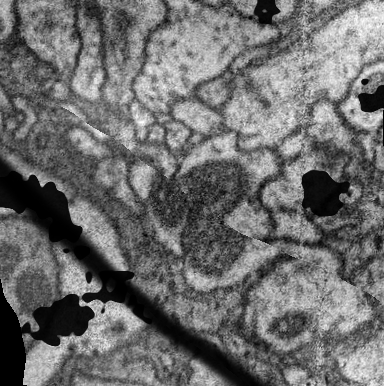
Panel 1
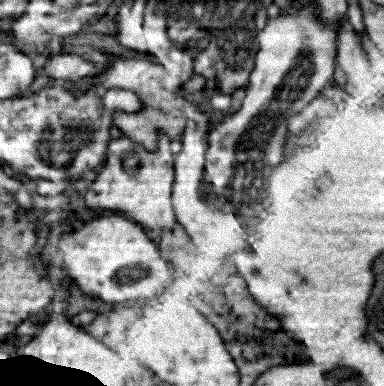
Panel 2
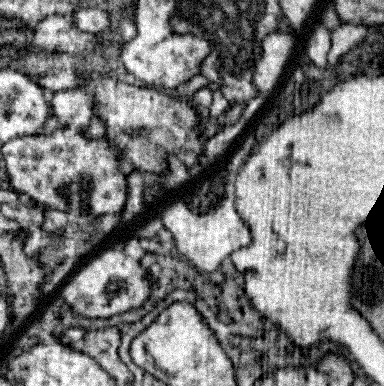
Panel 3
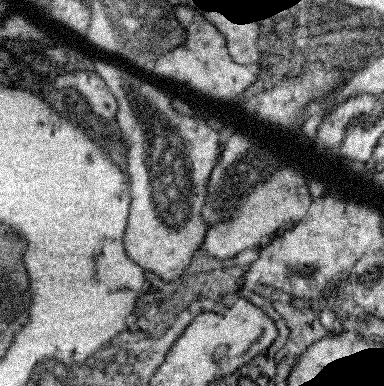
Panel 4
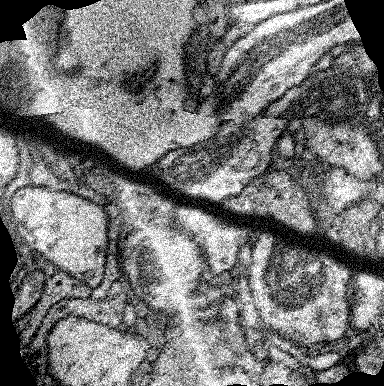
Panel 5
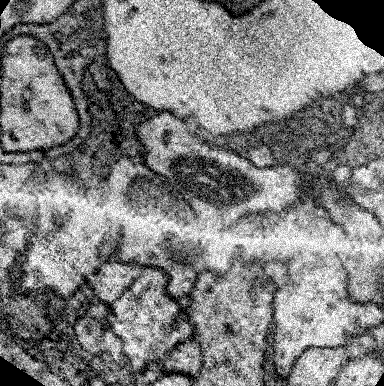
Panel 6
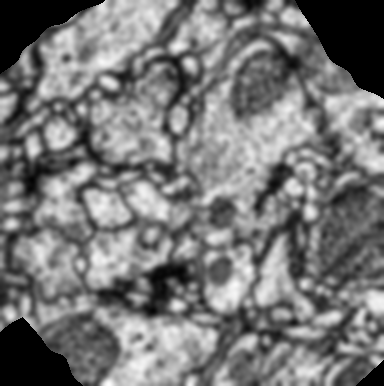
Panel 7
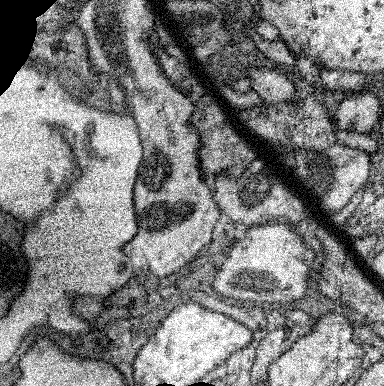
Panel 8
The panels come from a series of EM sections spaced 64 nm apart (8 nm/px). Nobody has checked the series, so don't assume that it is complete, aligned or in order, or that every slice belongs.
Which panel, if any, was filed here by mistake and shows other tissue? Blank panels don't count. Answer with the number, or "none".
7

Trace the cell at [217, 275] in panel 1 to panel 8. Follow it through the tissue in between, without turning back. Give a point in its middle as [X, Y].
[259, 196]

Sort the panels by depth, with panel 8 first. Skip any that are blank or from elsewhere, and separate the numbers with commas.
8, 5, 2, 3, 4, 6, 1

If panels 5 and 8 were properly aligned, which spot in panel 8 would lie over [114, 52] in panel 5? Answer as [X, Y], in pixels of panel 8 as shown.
[41, 171]

